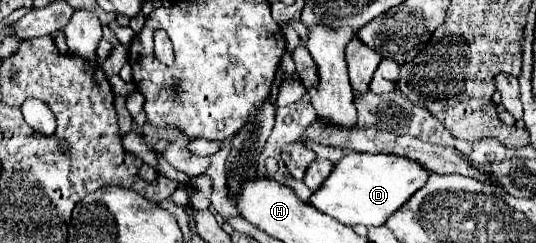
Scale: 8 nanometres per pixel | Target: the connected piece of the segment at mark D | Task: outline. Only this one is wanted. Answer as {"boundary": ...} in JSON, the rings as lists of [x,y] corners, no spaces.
{"boundary":[[[347,153],[339,163],[335,163],[329,179],[325,179],[319,187],[319,191],[315,191],[309,197],[309,205],[313,205],[317,211],[321,213],[329,213],[331,217],[335,217],[337,221],[345,223],[345,225],[383,225],[387,221],[389,215],[393,215],[419,187],[425,185],[427,181],[427,171],[411,161],[411,159],[401,159],[399,155],[371,155],[371,153]]]}

